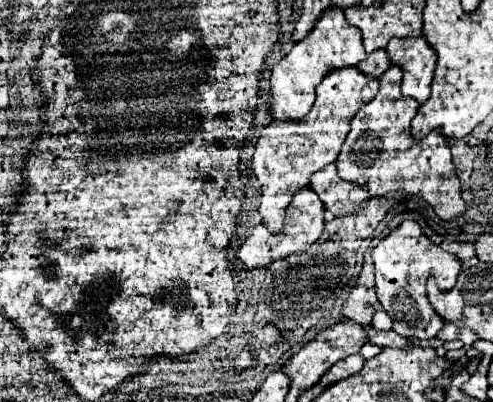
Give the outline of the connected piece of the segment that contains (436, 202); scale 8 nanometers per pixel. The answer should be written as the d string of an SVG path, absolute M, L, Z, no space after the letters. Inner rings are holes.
M396 66L384 72L376 98L362 106L352 118L352 128L336 162L338 176L366 188L370 198L382 198L392 192L418 196L434 208L440 220L450 222L466 212L466 204L460 196L460 180L452 164L448 140L438 130L422 142L412 138L410 122L416 116L418 102L402 96L400 76L402 72Z

